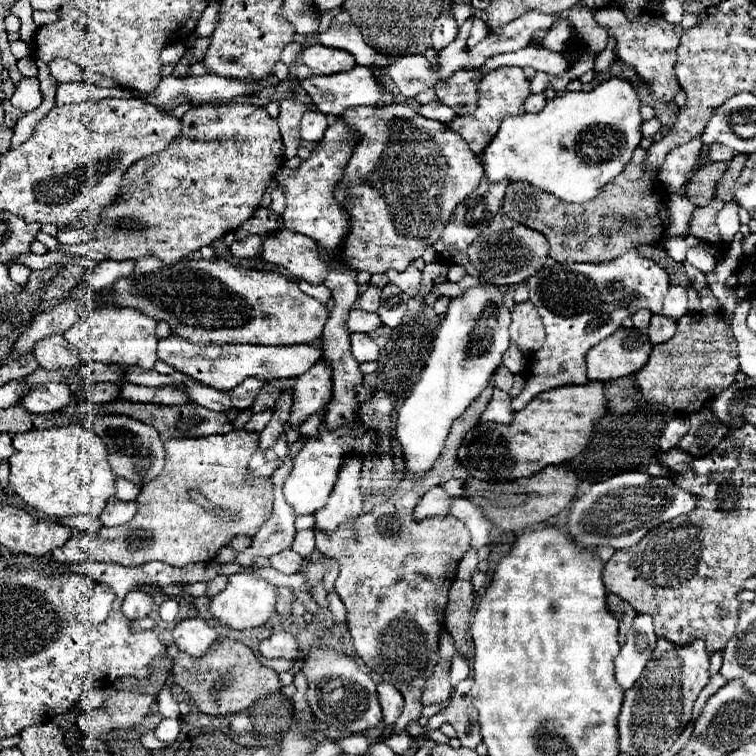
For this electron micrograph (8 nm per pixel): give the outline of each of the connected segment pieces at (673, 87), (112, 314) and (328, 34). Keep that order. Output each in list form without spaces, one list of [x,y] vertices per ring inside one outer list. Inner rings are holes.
[[[619,7],[599,9],[595,13],[595,21],[609,31],[609,37],[615,39],[615,55],[637,67],[637,73],[653,87],[653,93],[659,101],[671,101],[673,95],[681,89],[675,79],[675,61],[677,61],[677,47],[681,39],[681,27],[671,25],[663,19],[661,13],[643,13],[635,21],[629,21]]]
[[[99,307],[81,313],[79,321],[63,335],[71,345],[79,349],[83,361],[99,361],[107,365],[135,365],[141,369],[153,369],[157,361],[155,321],[141,311],[123,307]]]
[[[341,11],[339,15],[333,17],[329,29],[325,33],[319,33],[319,43],[325,47],[349,51],[359,65],[379,65],[383,69],[389,65],[385,55],[377,53],[363,41],[359,29],[355,27],[347,11]]]

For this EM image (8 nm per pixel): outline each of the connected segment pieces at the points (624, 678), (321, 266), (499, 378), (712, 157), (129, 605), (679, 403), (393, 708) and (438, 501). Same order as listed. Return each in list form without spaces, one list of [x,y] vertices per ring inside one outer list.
[[[637,613],[627,633],[627,641],[615,657],[615,677],[623,691],[629,691],[639,679],[643,667],[651,659],[657,637],[653,633],[653,621],[645,613]]]
[[[285,227],[265,235],[261,257],[307,283],[319,285],[325,279],[327,263],[317,259],[317,243]]]
[[[501,365],[501,367],[495,371],[493,379],[495,379],[495,387],[497,387],[497,389],[503,389],[503,391],[509,391],[511,385],[513,385],[513,373],[511,373],[505,365]]]
[[[711,145],[711,151],[709,151],[709,161],[731,161],[733,159],[733,151],[725,145]]]
[[[131,589],[121,605],[121,611],[129,619],[143,619],[151,613],[151,609],[153,609],[153,597],[141,589]]]
[[[721,311],[707,315],[683,315],[677,321],[677,333],[673,339],[653,347],[649,361],[637,373],[637,387],[645,401],[665,403],[673,409],[693,413],[713,401],[723,389],[733,385],[739,371],[737,343],[733,343],[733,333]]]
[[[381,683],[377,685],[377,693],[379,693],[379,703],[383,709],[383,721],[387,725],[393,725],[397,721],[397,717],[401,715],[403,709],[403,695],[391,687],[389,683]]]
[[[443,487],[429,489],[415,507],[415,519],[425,519],[431,515],[449,515],[453,495],[449,495]]]

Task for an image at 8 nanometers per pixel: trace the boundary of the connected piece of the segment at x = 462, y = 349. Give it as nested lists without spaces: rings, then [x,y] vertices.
[[[479,283],[451,299],[437,327],[429,359],[423,367],[423,379],[403,401],[397,415],[397,441],[405,453],[407,477],[423,475],[433,467],[451,423],[487,387],[493,371],[501,365],[503,353],[509,349],[509,325],[511,313],[503,305],[503,293],[497,285]]]

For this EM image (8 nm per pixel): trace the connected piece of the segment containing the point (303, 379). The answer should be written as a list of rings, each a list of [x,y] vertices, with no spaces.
[[[325,359],[317,361],[305,375],[295,379],[293,389],[295,389],[293,393],[295,403],[287,427],[297,427],[309,415],[319,413],[319,409],[325,409],[325,405],[331,401],[333,379],[329,363]]]

